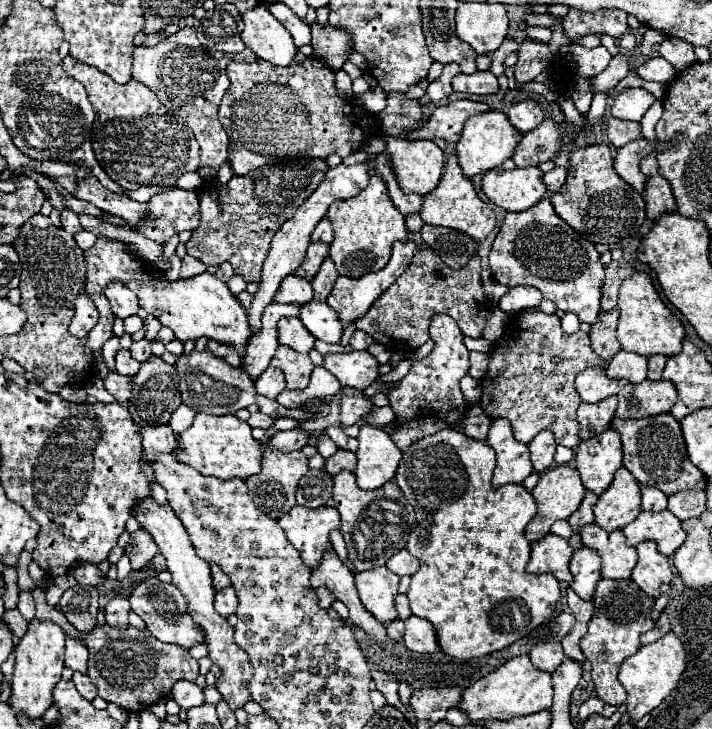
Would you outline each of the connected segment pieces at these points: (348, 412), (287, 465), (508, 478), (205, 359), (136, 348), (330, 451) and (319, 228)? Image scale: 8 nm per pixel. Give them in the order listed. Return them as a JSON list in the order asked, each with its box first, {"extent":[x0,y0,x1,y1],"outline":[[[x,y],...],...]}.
[{"extent":[340,388,374,426],"outline":[[[346,388],[344,396],[342,396],[342,408],[340,408],[340,422],[342,422],[342,426],[356,424],[362,416],[370,414],[372,408],[374,408],[374,404],[370,402],[370,398],[364,396],[362,390]]]},{"extent":[246,444,308,518],"outline":[[[264,444],[264,460],[262,460],[262,470],[250,478],[246,478],[246,486],[248,492],[254,500],[254,504],[268,516],[272,518],[282,518],[284,514],[288,514],[288,510],[292,506],[296,506],[296,488],[300,478],[308,472],[308,458],[302,452],[288,452],[288,454],[280,454],[280,452],[272,452],[268,450],[268,446]]]},{"extent":[486,418,534,488],"outline":[[[496,418],[490,426],[486,442],[496,450],[492,486],[500,488],[502,484],[520,484],[534,472],[528,446],[514,438],[508,420]]]},{"extent":[176,350,307,420],"outline":[[[208,350],[204,352],[192,352],[190,356],[178,356],[176,370],[180,374],[180,392],[184,404],[194,408],[196,412],[206,412],[214,416],[222,414],[234,414],[240,408],[248,408],[250,404],[257,404],[259,410],[276,420],[281,417],[306,418],[307,414],[301,408],[287,409],[276,401],[256,394],[252,378],[242,368],[228,366],[222,358],[216,358]]]},{"extent":[130,338,152,362],"outline":[[[146,338],[132,342],[132,346],[130,346],[130,354],[132,354],[132,358],[138,360],[138,362],[144,362],[144,360],[152,354],[152,352],[150,352],[150,346],[152,346],[152,342],[146,340]]]},{"extent":[318,434,337,460],"outline":[[[323,434],[318,441],[318,452],[324,456],[324,459],[327,460],[332,456],[337,450],[336,444],[330,439],[327,434]]]},{"extent":[312,218,334,244],"outline":[[[322,218],[322,220],[316,224],[314,232],[312,232],[312,240],[320,240],[320,242],[328,242],[328,244],[330,244],[332,238],[334,238],[334,232],[332,232],[330,220],[328,220],[328,218]]]}]

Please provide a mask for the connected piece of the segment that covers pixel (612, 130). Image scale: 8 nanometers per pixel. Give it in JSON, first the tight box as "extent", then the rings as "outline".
{"extent":[608,118,642,148],"outline":[[[618,118],[608,120],[608,140],[616,148],[622,148],[624,144],[638,140],[642,136],[640,130],[642,128],[640,128],[638,122],[626,122],[626,120],[618,120]]]}

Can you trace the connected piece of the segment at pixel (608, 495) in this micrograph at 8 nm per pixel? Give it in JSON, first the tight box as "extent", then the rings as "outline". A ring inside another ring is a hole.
{"extent":[594,466,640,530],"outline":[[[622,466],[612,484],[600,494],[594,504],[596,524],[604,530],[622,530],[628,522],[632,522],[640,514],[640,484],[632,478],[632,474]]]}

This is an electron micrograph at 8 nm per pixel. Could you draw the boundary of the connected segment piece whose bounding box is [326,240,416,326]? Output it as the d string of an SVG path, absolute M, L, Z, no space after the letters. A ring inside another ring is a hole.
M408 240L408 242L394 242L390 262L388 262L380 272L372 272L372 274L366 274L366 276L362 276L362 278L340 276L340 278L336 280L336 284L334 284L334 288L332 288L326 304L332 306L332 308L338 312L340 320L344 322L344 326L348 326L350 322L354 322L356 318L360 318L360 316L364 316L364 314L368 312L368 308L372 306L372 302L374 302L384 290L388 290L388 286L404 272L404 268L410 264L410 260L412 260L414 254L416 254L416 244L414 244L412 240Z

